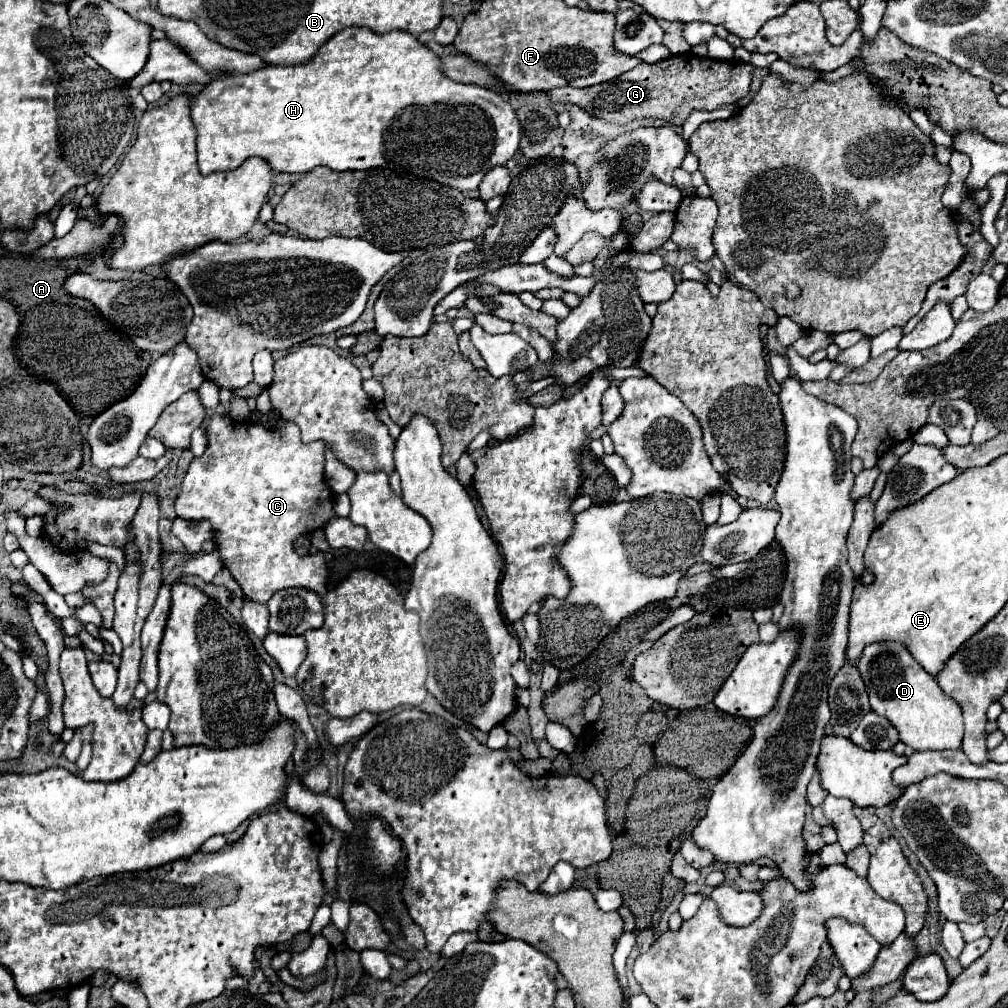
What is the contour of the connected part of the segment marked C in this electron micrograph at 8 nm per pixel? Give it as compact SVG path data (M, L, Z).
M213 415L205 429L207 449L201 457L195 457L185 473L181 495L175 501L175 511L183 519L209 521L213 525L217 551L241 585L243 593L251 601L267 603L273 591L285 587L305 587L323 595L327 581L327 567L321 555L299 557L293 549L297 537L325 529L325 525L337 517L333 509L333 491L325 483L325 441L303 443L301 431L291 419L279 419L273 427L259 423L237 423L227 415Z

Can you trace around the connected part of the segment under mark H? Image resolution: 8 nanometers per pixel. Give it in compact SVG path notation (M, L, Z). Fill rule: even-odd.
M349 27L341 33L337 33L331 41L327 41L309 63L305 65L289 65L289 67L267 67L261 71L253 71L247 75L231 75L231 77L221 77L217 81L211 81L209 85L203 87L203 91L195 97L193 107L191 107L191 119L197 129L197 149L201 151L199 155L199 169L203 175L215 173L215 171L225 171L225 169L235 169L239 167L247 157L261 157L269 161L271 169L275 171L285 171L285 173L309 173L317 165L327 165L331 169L341 169L341 171L357 171L357 169L371 169L371 167L401 167L401 171L409 171L409 175L425 177L431 181L437 181L441 185L459 189L459 191L473 191L479 187L483 177L497 165L505 165L519 149L519 139L521 139L521 125L519 119L509 105L509 101L485 87L477 87L471 83L457 83L451 81L443 69L441 69L441 59L423 43L419 43L411 33L407 31L391 31L385 35L377 35L369 31L367 27Z

